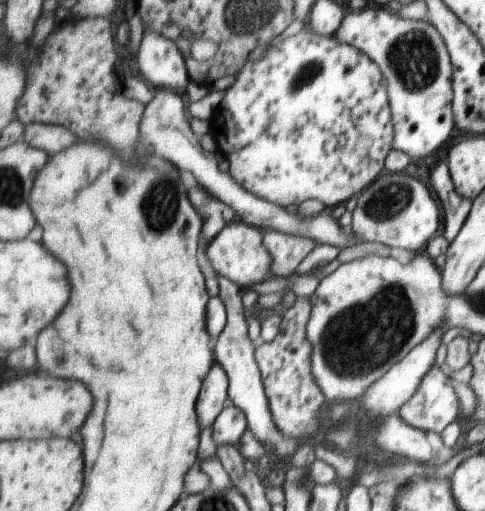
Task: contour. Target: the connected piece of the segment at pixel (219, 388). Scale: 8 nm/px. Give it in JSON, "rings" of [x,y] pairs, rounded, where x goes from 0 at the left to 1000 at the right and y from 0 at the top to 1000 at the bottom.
{"rings":[[[441,706],[423,736],[408,779],[408,822],[414,838],[437,836],[472,787],[472,736],[449,706]]]}

